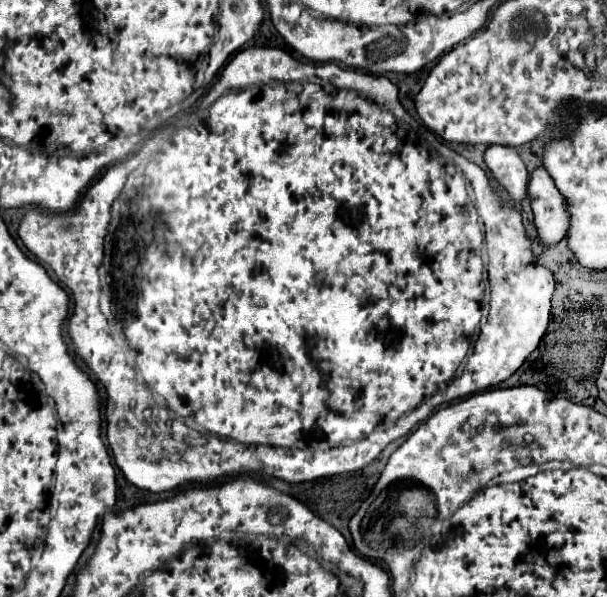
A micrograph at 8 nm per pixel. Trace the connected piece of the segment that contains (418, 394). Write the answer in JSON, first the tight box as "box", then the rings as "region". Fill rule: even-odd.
{"box":[19,47,555,493],"region":[[[247,47],[247,49],[243,49],[243,51],[239,51],[239,53],[237,53],[237,55],[235,55],[235,57],[233,57],[233,59],[231,59],[231,61],[229,61],[229,63],[227,63],[227,67],[225,67],[225,69],[223,69],[223,73],[221,73],[221,79],[219,79],[219,81],[217,81],[217,83],[215,83],[215,85],[213,85],[213,87],[211,87],[211,91],[209,91],[209,93],[207,93],[207,95],[205,95],[205,99],[201,99],[201,101],[199,101],[199,105],[197,105],[197,109],[193,109],[193,111],[189,111],[189,113],[185,113],[185,114],[183,114],[183,115],[181,115],[181,116],[180,116],[180,117],[179,117],[179,118],[178,118],[178,119],[177,119],[177,120],[176,120],[176,121],[175,121],[175,123],[174,123],[174,124],[172,124],[172,125],[171,125],[171,126],[169,126],[169,127],[168,127],[168,129],[167,129],[167,131],[168,131],[168,132],[166,132],[166,129],[164,129],[164,130],[162,130],[162,131],[160,131],[160,132],[157,132],[157,133],[156,133],[156,134],[155,134],[155,137],[153,137],[153,138],[150,138],[150,139],[149,139],[149,140],[147,140],[147,141],[146,141],[146,142],[145,142],[145,144],[144,144],[144,145],[143,145],[143,147],[142,147],[142,148],[141,148],[141,150],[140,150],[140,151],[139,151],[139,152],[138,152],[138,153],[137,153],[137,155],[135,155],[135,157],[131,157],[131,159],[127,159],[127,161],[121,161],[121,163],[117,163],[117,165],[113,165],[113,167],[109,167],[109,169],[107,169],[107,173],[105,173],[105,175],[103,175],[103,177],[101,177],[101,179],[99,179],[99,181],[97,181],[97,183],[93,183],[93,185],[91,185],[91,187],[89,187],[89,191],[87,191],[87,193],[85,193],[85,197],[83,197],[83,199],[81,199],[81,203],[79,203],[79,205],[77,205],[77,207],[75,207],[75,209],[73,209],[73,211],[69,211],[69,213],[45,213],[45,211],[37,211],[37,209],[35,209],[35,211],[29,211],[29,213],[27,213],[27,215],[25,215],[25,217],[23,217],[23,221],[21,221],[21,227],[19,227],[19,237],[21,237],[21,241],[23,241],[23,243],[25,243],[25,247],[27,247],[27,249],[29,249],[29,251],[31,251],[31,253],[33,253],[33,255],[35,255],[35,257],[37,257],[37,261],[39,261],[39,263],[45,263],[45,265],[49,265],[49,267],[51,267],[51,269],[53,269],[53,271],[55,271],[55,275],[57,275],[57,279],[59,279],[59,281],[61,281],[61,283],[63,283],[63,285],[65,285],[65,287],[67,287],[67,289],[69,289],[69,291],[71,291],[71,293],[73,293],[73,305],[75,305],[75,307],[73,307],[73,315],[71,315],[71,319],[69,319],[69,335],[71,335],[71,339],[73,339],[73,343],[75,343],[75,347],[77,347],[77,353],[79,353],[79,355],[81,355],[81,357],[83,357],[83,361],[85,361],[85,363],[87,363],[87,365],[89,365],[89,369],[91,369],[91,371],[93,371],[93,373],[95,373],[95,375],[97,375],[97,379],[99,379],[99,383],[101,383],[101,385],[103,385],[103,387],[107,387],[107,389],[109,389],[109,393],[111,393],[111,397],[109,397],[109,403],[107,403],[107,407],[105,407],[105,417],[107,417],[107,441],[109,441],[109,447],[113,447],[113,449],[111,449],[111,451],[113,451],[113,457],[115,457],[115,463],[117,463],[117,467],[119,467],[119,469],[121,469],[121,471],[123,471],[123,473],[125,473],[125,477],[127,477],[127,479],[129,479],[129,481],[131,481],[131,483],[133,483],[133,485],[137,485],[137,487],[139,487],[139,489],[147,489],[147,491],[151,491],[151,493],[163,493],[163,491],[173,491],[173,489],[177,489],[177,487],[183,487],[183,485],[191,485],[191,483],[193,483],[193,485],[207,485],[207,483],[215,483],[215,481],[221,481],[221,479],[233,479],[233,477],[237,477],[237,475],[251,475],[251,473],[259,473],[259,475],[265,475],[265,477],[277,477],[277,479],[283,479],[283,481],[287,481],[287,483],[303,483],[303,481],[313,481],[313,479],[319,479],[319,478],[320,478],[320,477],[327,477],[327,475],[339,475],[339,473],[349,473],[349,471],[357,471],[357,469],[363,469],[363,467],[365,467],[365,465],[369,465],[369,463],[371,463],[371,461],[373,461],[373,459],[375,459],[375,457],[377,457],[377,455],[379,455],[379,453],[381,453],[381,451],[383,451],[383,449],[385,449],[385,447],[387,447],[387,445],[389,445],[389,443],[391,443],[391,441],[395,441],[395,439],[399,439],[399,437],[403,437],[403,435],[407,435],[407,433],[409,433],[409,431],[411,431],[411,429],[413,429],[413,427],[415,427],[415,425],[417,425],[417,423],[421,423],[421,421],[425,421],[425,419],[427,419],[427,417],[429,417],[429,415],[431,415],[431,411],[433,411],[433,409],[435,409],[435,407],[437,407],[437,405],[441,405],[441,403],[449,403],[449,401],[453,401],[453,399],[459,399],[459,397],[467,397],[467,395],[473,395],[473,393],[477,393],[477,391],[485,391],[485,389],[487,389],[487,387],[493,387],[493,385],[499,385],[499,383],[501,383],[501,381],[505,381],[505,379],[509,379],[509,377],[511,377],[511,375],[513,375],[513,373],[515,373],[515,371],[517,371],[517,369],[519,369],[519,367],[521,367],[521,365],[523,365],[523,361],[525,361],[525,359],[527,359],[527,357],[529,357],[529,353],[533,353],[533,351],[535,351],[535,349],[537,349],[537,345],[539,345],[539,339],[541,339],[541,337],[543,337],[543,333],[545,333],[545,329],[547,329],[547,323],[549,323],[549,311],[551,311],[551,295],[553,295],[553,289],[555,289],[555,281],[553,281],[553,273],[551,273],[551,271],[549,271],[549,269],[545,269],[545,267],[541,267],[541,265],[537,265],[537,263],[535,263],[535,259],[533,259],[533,253],[531,253],[531,241],[529,241],[529,239],[527,239],[527,235],[525,235],[525,229],[523,229],[523,223],[521,223],[521,215],[519,215],[519,213],[517,213],[517,211],[515,211],[515,209],[503,209],[503,207],[501,207],[501,201],[499,201],[499,197],[497,197],[497,193],[495,193],[495,187],[491,187],[491,181],[489,181],[489,177],[487,177],[487,173],[485,173],[485,171],[483,171],[483,169],[481,169],[481,167],[479,167],[479,165],[475,165],[475,163],[471,163],[471,161],[467,161],[467,159],[465,159],[465,157],[461,157],[461,155],[457,155],[457,153],[455,153],[455,151],[451,151],[451,149],[449,149],[449,147],[447,147],[447,145],[443,145],[443,143],[441,143],[441,141],[439,141],[439,139],[437,139],[437,137],[435,137],[435,135],[433,135],[433,133],[431,133],[431,131],[427,131],[427,129],[425,129],[425,127],[423,127],[423,125],[419,125],[419,123],[417,123],[417,121],[415,121],[415,119],[413,119],[413,117],[411,117],[411,115],[409,115],[409,113],[407,113],[407,111],[405,111],[405,109],[403,109],[403,107],[401,107],[401,103],[399,103],[399,99],[397,99],[397,87],[395,87],[395,85],[393,85],[393,83],[391,83],[391,81],[389,81],[389,79],[385,79],[385,77],[373,77],[373,75],[365,75],[365,73],[357,73],[357,71],[351,71],[351,69],[343,69],[343,67],[341,67],[341,69],[339,69],[339,67],[337,67],[337,65],[335,65],[335,63],[325,63],[325,65],[317,65],[317,67],[313,67],[313,69],[311,69],[311,71],[313,71],[313,73],[315,73],[315,69],[319,69],[319,75],[321,75],[321,77],[315,77],[315,75],[307,75],[307,69],[305,69],[305,65],[301,65],[301,63],[299,63],[299,61],[295,61],[295,59],[294,59],[294,58],[293,58],[293,57],[292,57],[292,56],[291,56],[291,55],[289,55],[289,53],[288,53],[288,52],[285,52],[285,51],[286,51],[286,50],[284,50],[284,49],[281,49],[281,48],[277,48],[277,47]],[[333,71],[335,71],[335,83],[331,83],[331,87],[335,87],[335,91],[331,91],[331,87],[323,87],[323,83],[319,83],[319,79],[321,79],[321,81],[327,81],[327,79],[329,79],[329,77],[333,77]],[[147,233],[154,233],[154,239],[153,239],[153,241],[152,241],[152,242],[151,242],[151,243],[149,243],[149,244],[148,244],[148,246],[147,246]],[[107,237],[109,237],[109,239],[107,239],[107,257],[105,257],[105,263],[103,263],[103,269],[101,269],[101,273],[103,273],[103,281],[105,281],[105,283],[103,283],[103,295],[101,295],[101,302],[100,302],[100,293],[101,293],[101,284],[100,284],[100,275],[99,275],[99,273],[97,273],[97,271],[99,271],[99,265],[101,265],[101,261],[103,261],[103,251],[104,251],[104,256],[105,256],[105,250],[104,250],[104,243],[105,243],[105,242],[106,242],[106,239],[105,239],[105,238],[107,238]],[[483,263],[484,263],[484,264],[488,264],[488,265],[487,265],[487,270],[486,270],[486,271],[487,271],[487,279],[488,279],[488,281],[489,281],[489,287],[491,287],[491,299],[489,299],[489,317],[487,317],[487,323],[485,323],[485,325],[483,325],[483,327],[481,327],[481,333],[479,333],[479,337],[477,337],[477,341],[475,341],[475,351],[473,351],[473,353],[471,353],[471,355],[469,355],[469,357],[467,357],[467,361],[465,361],[465,365],[463,365],[463,369],[461,369],[461,371],[459,371],[459,365],[461,365],[461,363],[463,363],[463,359],[465,359],[465,355],[467,355],[467,351],[469,351],[469,345],[471,345],[471,337],[473,337],[473,335],[475,335],[475,331],[477,331],[477,325],[479,325],[479,321],[481,321],[481,317],[483,317],[483,313],[481,313],[481,301],[483,301],[483,289],[485,289],[485,287],[483,287]],[[495,267],[503,267],[503,275],[501,275],[501,277],[499,277],[499,275],[495,275]],[[465,277],[479,277],[479,281],[477,281],[477,279],[475,279],[475,283],[473,283],[473,285],[471,285],[471,283],[469,283],[469,279],[465,279]],[[121,419],[135,419],[135,421],[137,421],[137,423],[129,423],[129,425],[125,425],[125,429],[121,429],[121,427],[117,427],[117,421],[121,421]],[[189,419],[195,419],[195,421],[197,421],[197,423],[199,423],[199,431],[197,431],[197,429],[191,429],[191,427],[187,427],[187,425],[186,425],[186,424],[185,424],[185,423],[184,423],[184,421],[186,421],[186,420],[189,420]]]}

